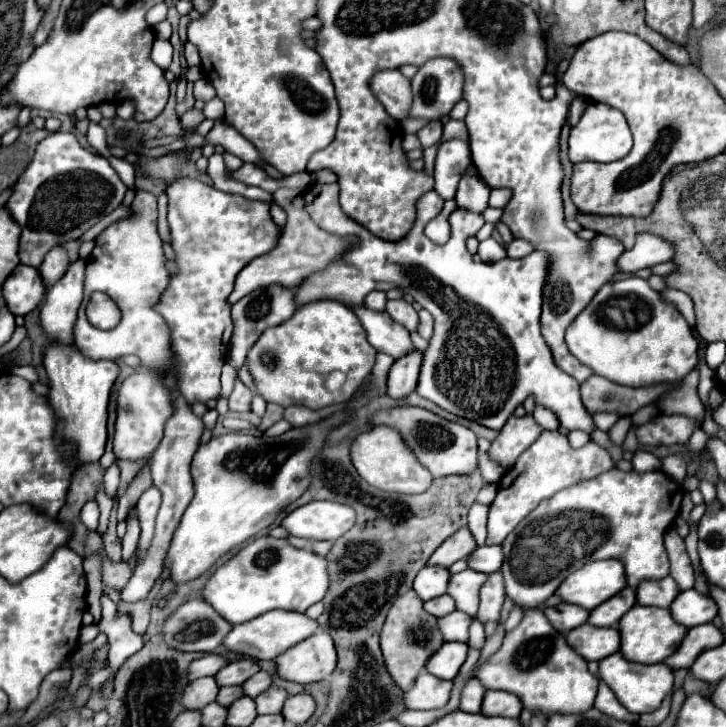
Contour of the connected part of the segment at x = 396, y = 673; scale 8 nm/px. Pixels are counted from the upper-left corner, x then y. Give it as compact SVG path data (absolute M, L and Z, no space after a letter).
M410 589L402 597L398 597L394 601L392 609L388 611L382 633L380 633L380 649L382 649L382 655L384 655L384 665L386 665L392 681L396 681L396 685L404 691L410 689L410 685L414 683L418 673L424 669L426 659L440 645L442 645L442 635L436 629L436 617L428 615L422 609L422 601L420 601L420 615L418 615L418 597L416 597L416 593Z

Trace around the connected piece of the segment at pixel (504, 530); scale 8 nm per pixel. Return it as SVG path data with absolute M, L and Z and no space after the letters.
M542 431L542 435L518 457L512 469L500 479L500 491L490 505L487 522L487 545L500 545L504 537L530 513L538 507L542 499L552 497L560 489L576 485L582 479L592 479L614 467L612 455L608 449L600 447L594 441L588 441L584 447L570 447L566 435L560 431Z

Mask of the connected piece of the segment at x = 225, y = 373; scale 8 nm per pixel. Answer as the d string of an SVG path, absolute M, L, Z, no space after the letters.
M224 365L222 369L222 389L220 389L220 397L230 397L232 389L234 389L234 381L238 379L238 371L234 371L232 367Z

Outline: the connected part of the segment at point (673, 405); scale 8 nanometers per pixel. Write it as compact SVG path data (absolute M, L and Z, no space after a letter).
M694 369L686 379L682 379L680 387L664 393L658 399L658 407L664 414L686 415L702 422L706 411L698 397L698 369Z

